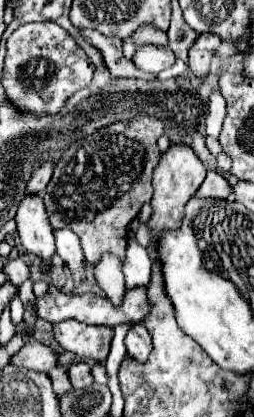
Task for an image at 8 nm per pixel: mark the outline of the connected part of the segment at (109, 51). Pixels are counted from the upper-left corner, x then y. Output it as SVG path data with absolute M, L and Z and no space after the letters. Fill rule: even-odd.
M81 31L105 57L107 67L111 69L111 73L115 77L133 77L133 79L155 79L155 73L145 73L141 71L133 61L125 59L123 49L121 49L121 39L113 39L113 37L103 37L101 33L91 31Z

